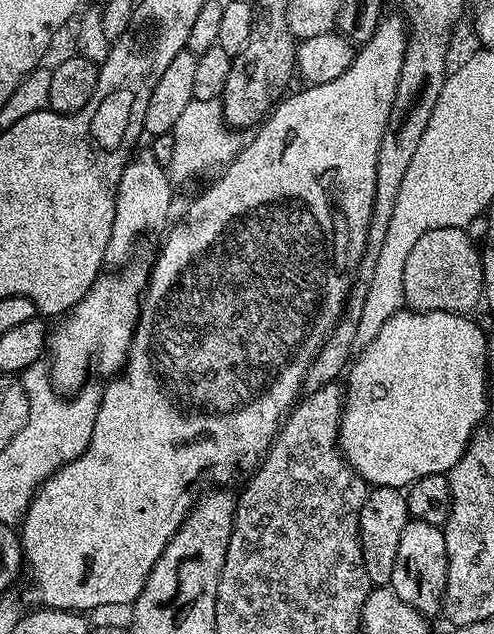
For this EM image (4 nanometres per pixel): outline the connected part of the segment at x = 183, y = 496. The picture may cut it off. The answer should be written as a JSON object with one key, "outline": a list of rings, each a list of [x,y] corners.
{"outline":[[[382,17],[375,33],[354,53],[353,62],[343,76],[318,86],[306,85],[298,94],[290,93],[273,107],[265,121],[256,127],[253,139],[242,145],[237,157],[220,171],[221,179],[209,186],[185,210],[181,222],[165,238],[157,259],[151,262],[149,284],[141,299],[141,317],[133,330],[133,343],[125,359],[123,372],[110,377],[105,391],[99,394],[97,422],[93,426],[93,438],[80,456],[57,469],[45,481],[29,502],[19,537],[23,562],[33,569],[33,586],[42,607],[51,610],[90,612],[96,606],[125,606],[137,601],[139,592],[147,584],[155,560],[163,556],[163,548],[184,524],[193,509],[195,493],[193,485],[208,470],[217,470],[223,481],[233,478],[233,470],[252,472],[269,452],[282,423],[288,418],[295,403],[302,397],[309,366],[321,350],[321,346],[333,333],[345,301],[349,298],[351,279],[357,273],[357,265],[367,244],[367,228],[375,204],[375,170],[379,156],[379,142],[391,116],[391,104],[395,104],[395,92],[399,84],[399,72],[405,59],[407,26],[400,17]]]}

